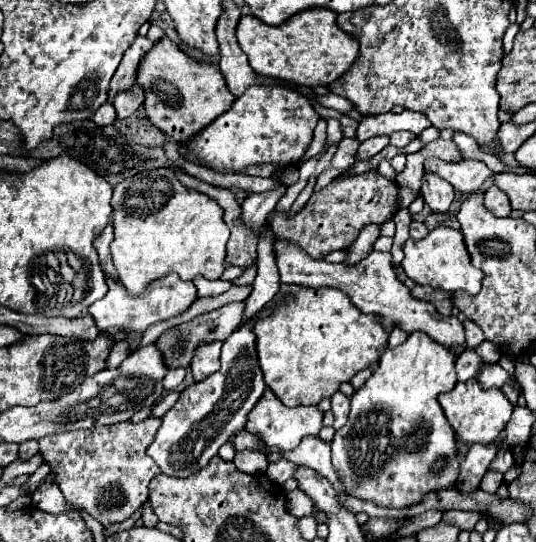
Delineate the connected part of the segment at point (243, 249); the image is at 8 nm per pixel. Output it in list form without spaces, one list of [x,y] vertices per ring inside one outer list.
[[[174,171],[174,173],[176,173],[176,177],[180,177],[180,181],[186,187],[202,191],[204,195],[214,199],[224,209],[224,221],[232,233],[232,237],[228,241],[228,251],[226,251],[226,265],[234,265],[234,267],[242,267],[242,269],[252,267],[256,261],[258,235],[250,233],[250,229],[244,225],[244,221],[240,217],[240,205],[236,203],[234,193],[230,193],[228,189],[204,183],[188,173],[180,173],[180,171]]]

